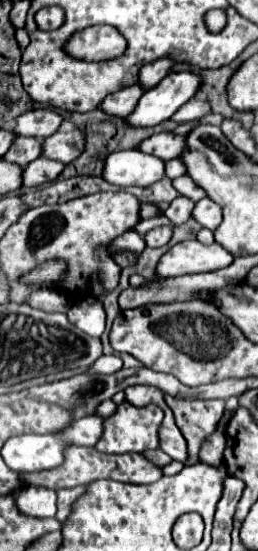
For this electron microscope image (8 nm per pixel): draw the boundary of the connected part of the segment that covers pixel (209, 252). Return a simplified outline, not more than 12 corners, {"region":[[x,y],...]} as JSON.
{"region":[[217,242],[175,244],[161,256],[155,276],[213,272],[233,256]]}

